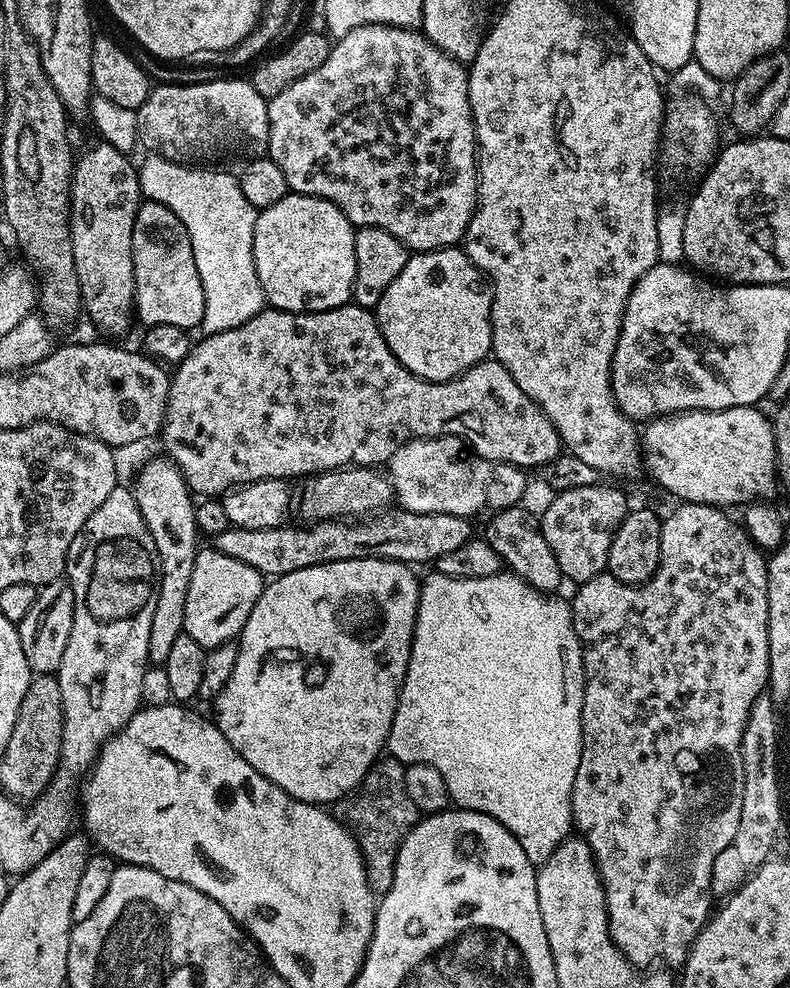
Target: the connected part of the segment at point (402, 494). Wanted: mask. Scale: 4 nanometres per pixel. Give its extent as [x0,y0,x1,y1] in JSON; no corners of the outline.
[388,436,492,517]

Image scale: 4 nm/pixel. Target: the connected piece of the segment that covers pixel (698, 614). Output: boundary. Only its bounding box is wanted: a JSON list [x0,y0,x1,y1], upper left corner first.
[571,502,773,965]

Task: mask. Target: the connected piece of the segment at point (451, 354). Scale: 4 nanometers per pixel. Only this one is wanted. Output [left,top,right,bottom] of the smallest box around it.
[374,247,492,380]

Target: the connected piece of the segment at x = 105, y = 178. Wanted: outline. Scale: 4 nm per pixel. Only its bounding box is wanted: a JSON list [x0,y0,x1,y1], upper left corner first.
[72,142,142,338]

